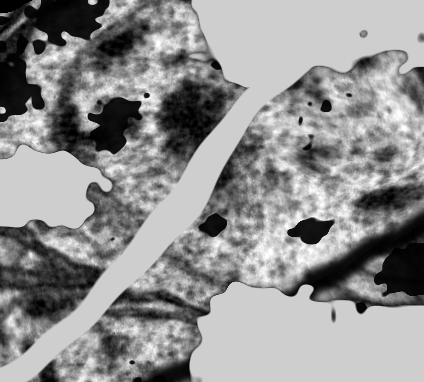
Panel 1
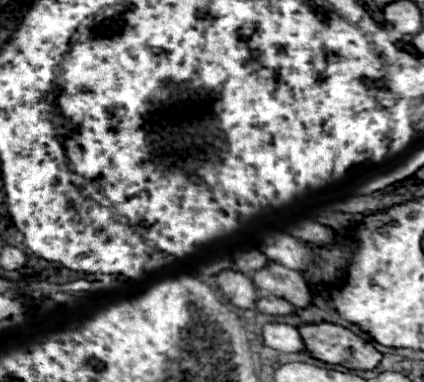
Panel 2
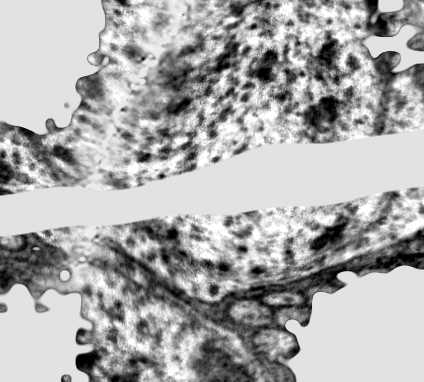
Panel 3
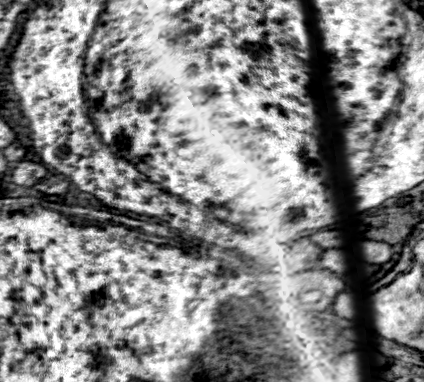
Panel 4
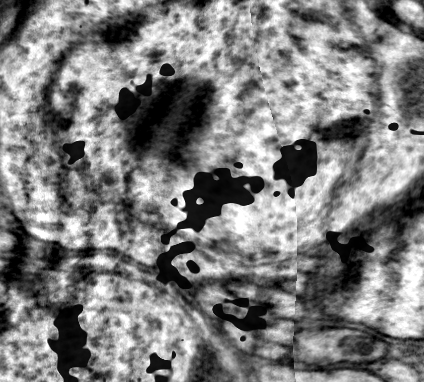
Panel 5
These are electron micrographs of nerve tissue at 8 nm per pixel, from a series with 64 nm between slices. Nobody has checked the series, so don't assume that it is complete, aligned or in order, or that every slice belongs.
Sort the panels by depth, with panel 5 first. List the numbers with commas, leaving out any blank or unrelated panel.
5, 2, 1, 3, 4

